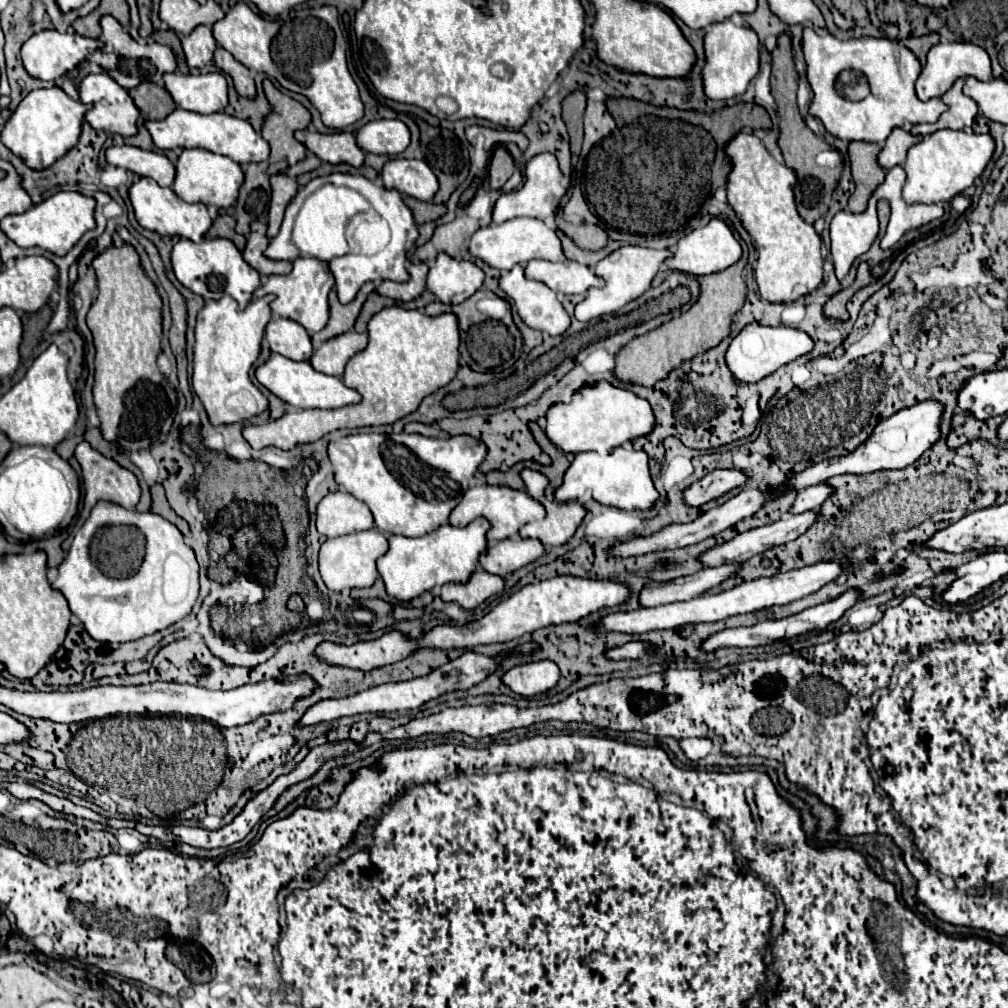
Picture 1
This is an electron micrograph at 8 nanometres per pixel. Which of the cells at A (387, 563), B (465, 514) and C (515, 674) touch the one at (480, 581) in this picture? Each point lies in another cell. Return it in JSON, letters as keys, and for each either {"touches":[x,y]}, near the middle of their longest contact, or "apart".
{"A":{"touches":[461,583]},"B":"apart","C":"apart"}

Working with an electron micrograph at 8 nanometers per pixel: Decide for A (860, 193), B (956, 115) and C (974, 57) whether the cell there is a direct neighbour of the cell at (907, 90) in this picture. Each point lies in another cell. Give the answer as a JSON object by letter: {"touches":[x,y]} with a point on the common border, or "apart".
{"A":{"touches":[866,141]},"B":{"touches":[938,119]},"C":{"touches":[917,94]}}

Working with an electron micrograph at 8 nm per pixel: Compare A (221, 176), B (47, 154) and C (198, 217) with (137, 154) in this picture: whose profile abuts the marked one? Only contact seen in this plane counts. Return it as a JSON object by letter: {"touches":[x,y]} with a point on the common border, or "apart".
{"A":{"touches":[174,173]},"B":"apart","C":{"touches":[154,180]}}

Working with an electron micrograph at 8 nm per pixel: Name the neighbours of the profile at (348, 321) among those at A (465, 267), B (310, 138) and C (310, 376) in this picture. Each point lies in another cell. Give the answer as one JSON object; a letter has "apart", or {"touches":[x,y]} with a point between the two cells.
{"A":"apart","B":"apart","C":"apart"}

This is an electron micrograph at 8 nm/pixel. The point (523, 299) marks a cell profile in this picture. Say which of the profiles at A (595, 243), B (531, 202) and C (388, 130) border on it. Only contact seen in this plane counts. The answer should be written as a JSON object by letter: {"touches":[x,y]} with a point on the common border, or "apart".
{"A":"apart","B":"apart","C":"apart"}

